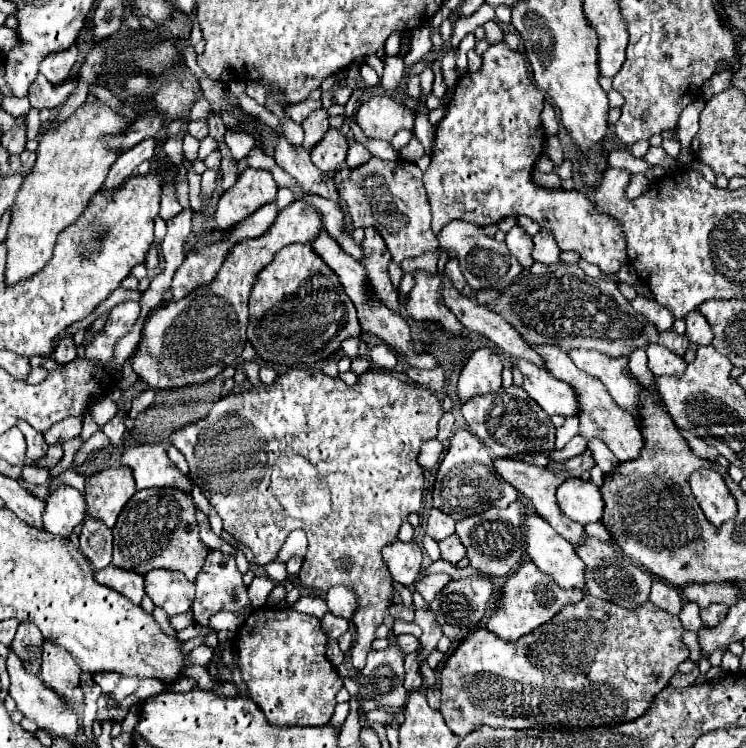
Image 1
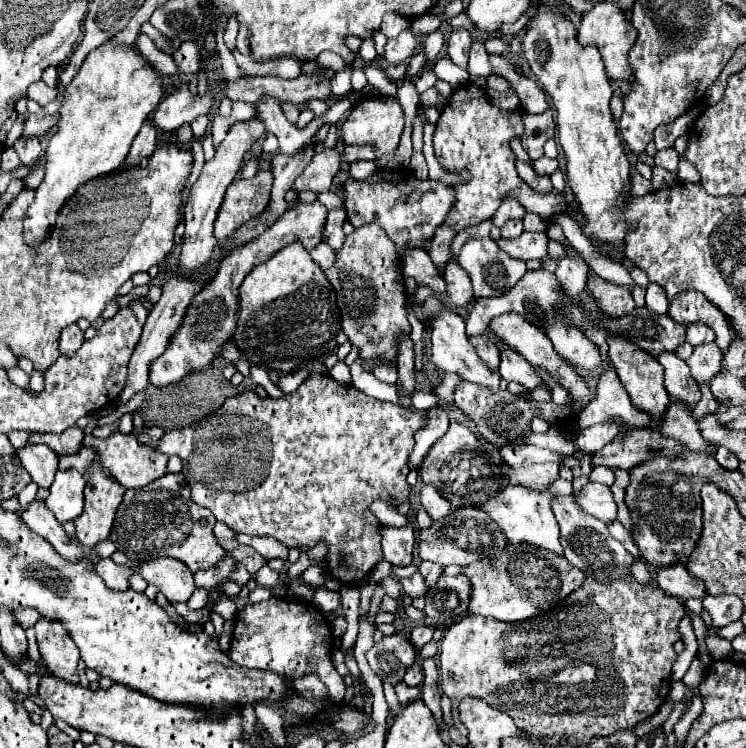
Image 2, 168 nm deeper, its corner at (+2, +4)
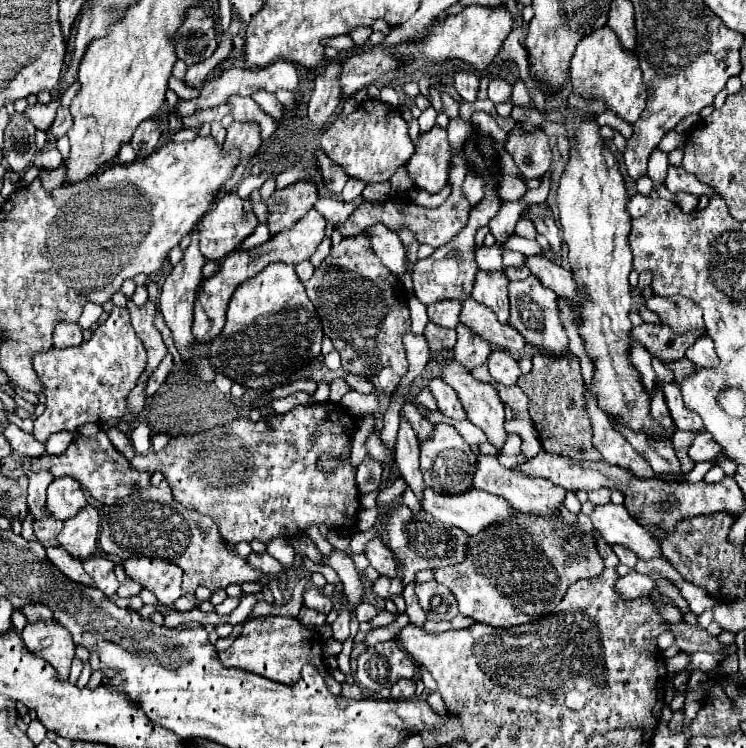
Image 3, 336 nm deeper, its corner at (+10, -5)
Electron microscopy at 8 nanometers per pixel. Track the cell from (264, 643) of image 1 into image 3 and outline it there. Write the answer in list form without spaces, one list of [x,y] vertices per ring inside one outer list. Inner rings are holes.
[[[263,616],[263,618],[253,618],[253,620],[245,622],[243,634],[227,650],[219,652],[219,660],[223,666],[241,668],[241,670],[259,674],[263,678],[271,678],[281,684],[295,684],[295,680],[301,676],[301,666],[309,660],[323,674],[329,690],[335,696],[341,694],[341,684],[329,674],[329,670],[323,662],[323,644],[321,644],[319,632],[301,626],[295,618]]]

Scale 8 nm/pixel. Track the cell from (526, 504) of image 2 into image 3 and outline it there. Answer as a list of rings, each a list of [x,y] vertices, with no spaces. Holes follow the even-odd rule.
[[[425,486],[423,490],[423,498],[421,498],[421,506],[425,512],[429,512],[433,518],[449,524],[449,526],[457,526],[461,530],[465,530],[467,534],[479,534],[483,532],[487,526],[503,520],[505,516],[509,516],[509,504],[503,498],[497,498],[493,494],[485,494],[481,490],[467,490],[465,494],[441,494],[429,486]]]

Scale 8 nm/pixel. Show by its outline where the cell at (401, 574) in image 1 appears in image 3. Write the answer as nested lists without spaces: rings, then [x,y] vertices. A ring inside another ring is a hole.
[[[373,538],[365,544],[363,554],[367,556],[369,564],[383,576],[397,574],[397,560],[395,554],[381,542],[381,538]]]

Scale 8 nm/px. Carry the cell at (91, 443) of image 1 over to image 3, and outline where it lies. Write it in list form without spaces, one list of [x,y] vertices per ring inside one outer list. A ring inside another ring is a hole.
[[[111,428],[109,432],[107,432],[107,436],[109,436],[109,440],[111,440],[111,444],[127,458],[127,460],[131,460],[133,456],[135,456],[135,448],[133,448],[133,444],[131,444],[131,440],[121,432],[121,430],[117,430],[117,428]]]

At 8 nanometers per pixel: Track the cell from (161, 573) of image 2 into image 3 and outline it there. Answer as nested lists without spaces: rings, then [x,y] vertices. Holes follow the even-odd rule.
[[[129,558],[129,562],[123,562],[123,568],[131,580],[153,592],[161,604],[173,604],[183,596],[181,568],[177,564],[159,558]]]

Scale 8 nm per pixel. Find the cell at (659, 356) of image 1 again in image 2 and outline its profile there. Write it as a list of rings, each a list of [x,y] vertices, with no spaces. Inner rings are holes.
[[[673,351],[657,355],[657,361],[665,369],[665,389],[671,397],[677,397],[681,401],[687,401],[689,405],[697,405],[701,399],[701,391],[695,385],[689,367],[683,359],[679,359]]]

